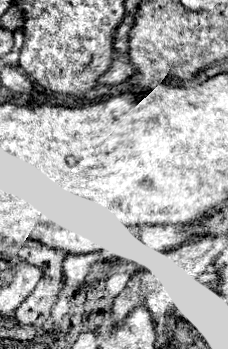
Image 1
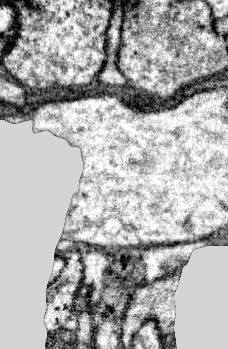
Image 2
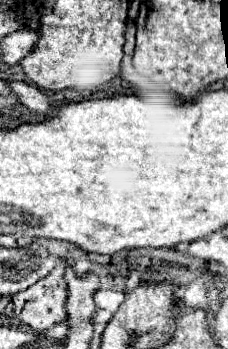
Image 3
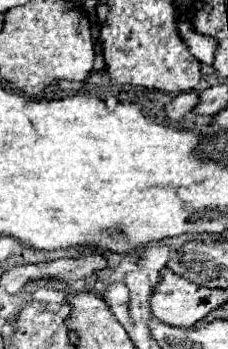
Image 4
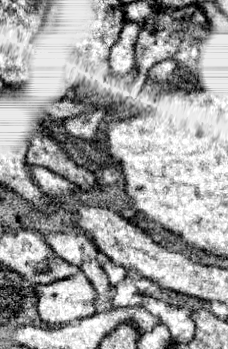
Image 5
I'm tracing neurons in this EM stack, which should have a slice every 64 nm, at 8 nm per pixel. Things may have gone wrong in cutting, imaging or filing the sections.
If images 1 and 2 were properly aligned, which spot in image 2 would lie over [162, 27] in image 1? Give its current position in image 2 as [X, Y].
[147, 29]

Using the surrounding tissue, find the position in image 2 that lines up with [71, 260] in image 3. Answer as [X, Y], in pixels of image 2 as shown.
[85, 260]

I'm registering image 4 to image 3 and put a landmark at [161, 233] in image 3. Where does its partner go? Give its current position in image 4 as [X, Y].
[66, 233]

